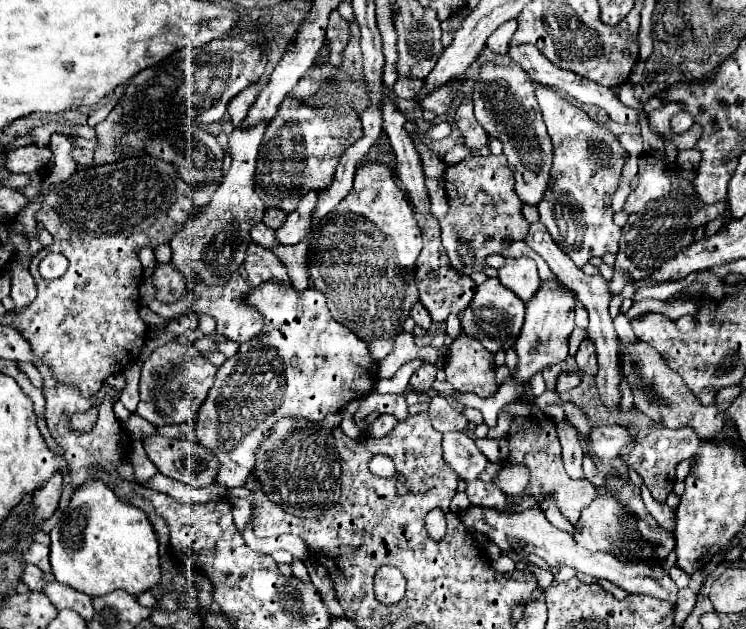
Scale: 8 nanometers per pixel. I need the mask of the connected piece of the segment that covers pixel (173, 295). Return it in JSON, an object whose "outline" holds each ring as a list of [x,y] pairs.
{"outline":[[[171,262],[159,264],[153,272],[153,286],[157,288],[157,300],[175,302],[187,288],[185,274]]]}

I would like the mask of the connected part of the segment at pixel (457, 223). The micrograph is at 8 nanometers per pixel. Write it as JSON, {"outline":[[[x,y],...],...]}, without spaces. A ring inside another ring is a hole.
{"outline":[[[473,154],[471,160],[463,160],[459,164],[449,166],[445,170],[443,188],[447,192],[449,210],[443,218],[439,218],[439,226],[441,226],[443,248],[453,268],[471,274],[471,268],[463,268],[457,260],[455,246],[459,236],[471,240],[471,244],[475,244],[475,252],[479,252],[481,258],[487,258],[491,254],[501,254],[505,242],[523,240],[523,236],[527,236],[529,222],[523,216],[523,202],[515,192],[515,178],[507,166],[505,156],[489,154],[483,158],[479,154]]]}

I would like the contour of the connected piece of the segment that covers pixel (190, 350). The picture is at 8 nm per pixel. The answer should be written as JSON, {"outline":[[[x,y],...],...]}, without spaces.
{"outline":[[[183,336],[159,346],[143,362],[139,382],[141,402],[137,406],[137,414],[155,424],[157,428],[167,424],[185,424],[197,414],[199,406],[207,398],[207,392],[215,382],[215,374],[217,368],[211,364],[211,360],[207,360]]]}

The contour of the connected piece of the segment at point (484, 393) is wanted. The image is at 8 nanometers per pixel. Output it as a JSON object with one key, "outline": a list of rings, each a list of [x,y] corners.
{"outline":[[[459,336],[453,340],[453,344],[447,348],[447,362],[445,362],[445,374],[447,382],[459,390],[459,392],[473,392],[481,398],[491,396],[497,386],[495,386],[495,364],[493,364],[493,354],[487,352],[475,338],[471,336]]]}

